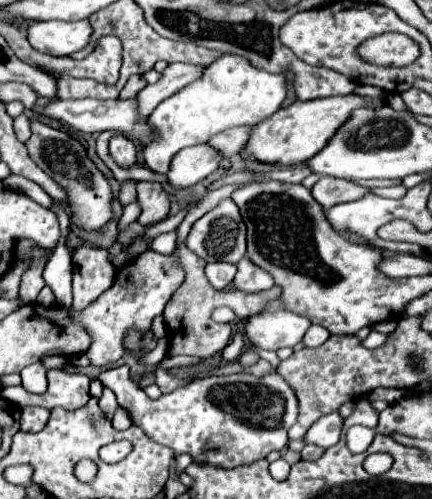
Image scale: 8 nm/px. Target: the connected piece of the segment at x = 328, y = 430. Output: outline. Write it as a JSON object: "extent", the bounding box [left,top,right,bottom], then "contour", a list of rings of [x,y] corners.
{"extent":[304,412,342,448],"contour":[[[338,412],[326,414],[310,426],[310,430],[304,436],[304,444],[316,444],[320,448],[330,448],[340,440],[340,430],[342,430],[342,418],[338,416]]]}

